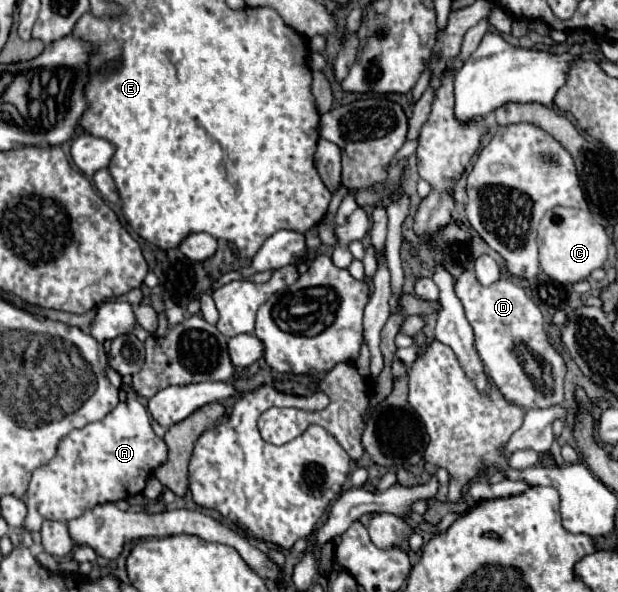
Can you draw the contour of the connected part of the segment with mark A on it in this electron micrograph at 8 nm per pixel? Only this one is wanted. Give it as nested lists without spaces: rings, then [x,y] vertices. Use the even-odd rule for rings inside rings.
[[[127,398],[103,420],[89,422],[87,426],[69,432],[69,436],[61,440],[57,456],[33,472],[31,490],[25,494],[29,510],[25,528],[39,532],[45,520],[67,522],[71,518],[79,518],[85,510],[91,510],[97,504],[127,500],[143,492],[153,470],[165,464],[165,460],[167,444],[163,438],[155,436],[147,408],[139,400]]]

